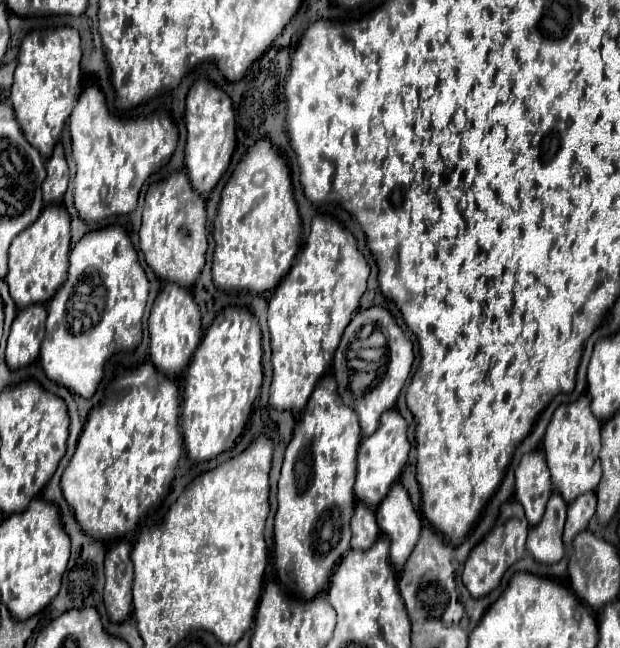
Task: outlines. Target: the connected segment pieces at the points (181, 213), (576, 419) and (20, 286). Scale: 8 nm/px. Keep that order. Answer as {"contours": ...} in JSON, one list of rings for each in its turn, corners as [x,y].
{"contours":[[[[180,170],[162,182],[154,182],[146,192],[140,228],[140,250],[144,252],[146,264],[160,280],[190,290],[204,268],[206,248],[206,204],[190,186],[186,172]]],[[[580,396],[572,404],[558,406],[548,424],[542,450],[550,468],[554,490],[562,494],[562,498],[568,500],[568,504],[572,504],[578,496],[582,496],[582,492],[594,492],[596,486],[600,484],[602,478],[602,466],[598,458],[600,426],[602,424],[596,420],[596,416],[590,410],[588,396]]],[[[56,204],[56,206],[44,206],[38,220],[28,226],[24,232],[20,232],[10,246],[10,272],[6,276],[10,296],[18,304],[18,308],[28,308],[32,304],[48,304],[54,296],[54,292],[66,282],[68,276],[68,254],[70,254],[70,216],[68,212]]]]}

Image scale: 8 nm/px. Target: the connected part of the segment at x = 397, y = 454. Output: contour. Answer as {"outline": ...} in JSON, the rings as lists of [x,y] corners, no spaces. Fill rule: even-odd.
{"outline":[[[390,410],[390,412],[386,412],[386,416],[382,416],[378,432],[374,432],[374,436],[364,438],[360,444],[356,484],[354,484],[358,502],[362,502],[370,508],[378,508],[378,504],[384,500],[384,496],[388,494],[392,484],[398,482],[402,468],[408,462],[408,452],[410,452],[410,442],[406,436],[406,420],[396,410]]]}

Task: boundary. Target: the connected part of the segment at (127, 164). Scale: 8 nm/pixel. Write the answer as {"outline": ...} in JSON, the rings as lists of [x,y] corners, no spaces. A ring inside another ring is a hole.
{"outline":[[[88,84],[70,116],[70,138],[72,138],[72,158],[76,162],[74,178],[74,206],[84,222],[98,222],[114,214],[130,214],[138,204],[138,194],[148,176],[166,166],[176,150],[178,130],[168,114],[152,114],[138,120],[120,120],[110,116],[106,108],[104,94],[96,84]]]}

